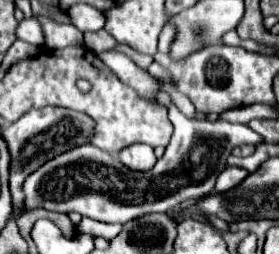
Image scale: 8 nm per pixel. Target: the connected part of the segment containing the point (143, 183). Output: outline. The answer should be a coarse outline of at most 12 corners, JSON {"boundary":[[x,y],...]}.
{"boundary":[[189,119],[143,173],[87,143],[25,179],[23,211],[127,223],[213,191],[261,135]]}

